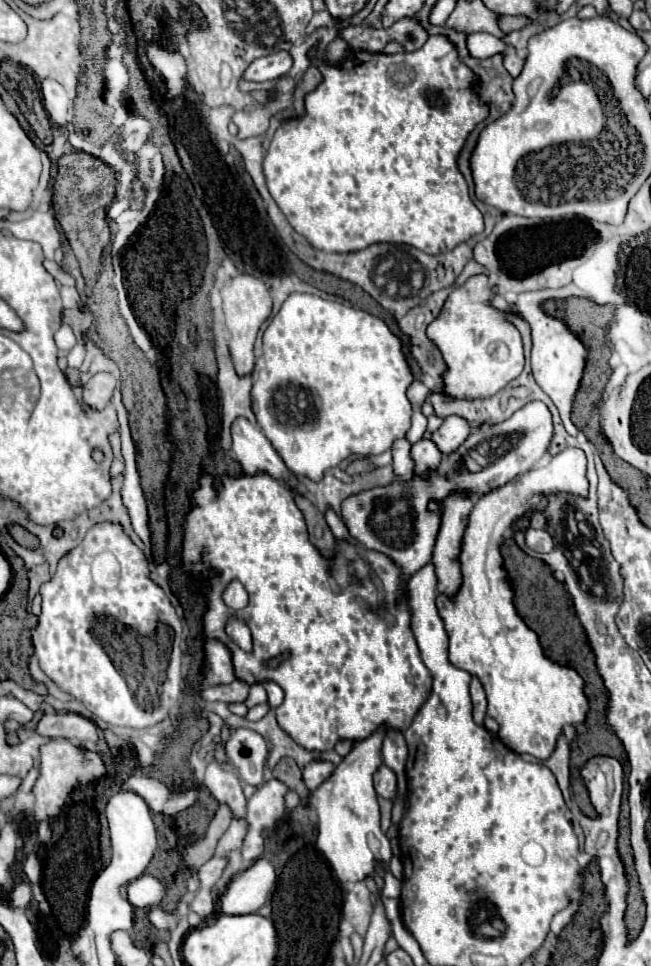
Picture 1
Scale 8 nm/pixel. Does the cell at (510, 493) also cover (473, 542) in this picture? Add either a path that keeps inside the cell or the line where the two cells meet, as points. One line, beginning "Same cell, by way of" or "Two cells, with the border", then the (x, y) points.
Same cell, by way of (490, 521)

